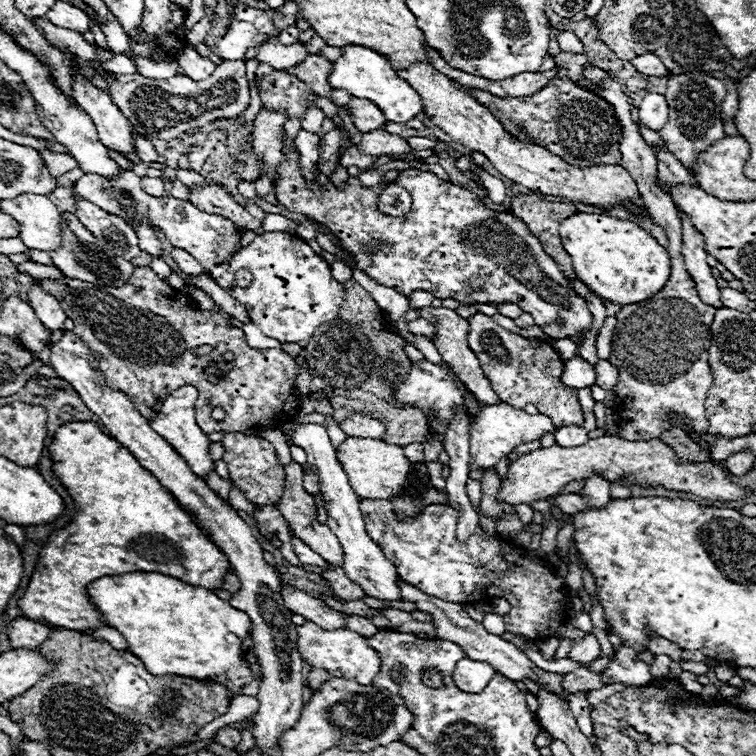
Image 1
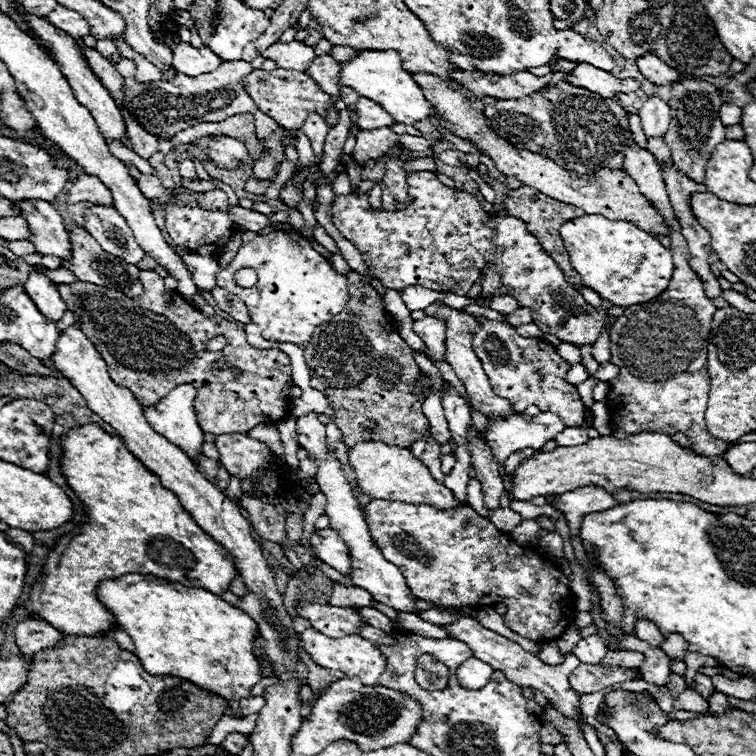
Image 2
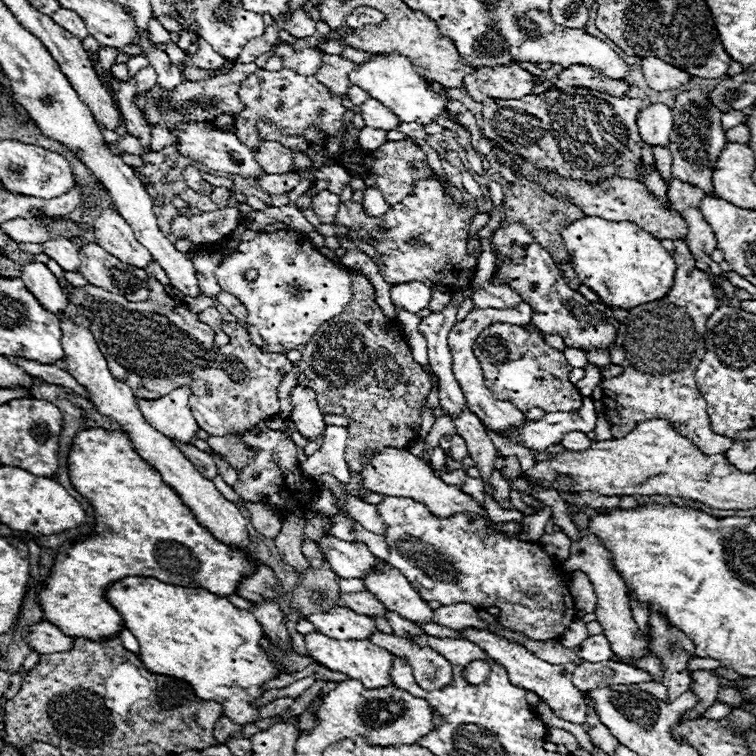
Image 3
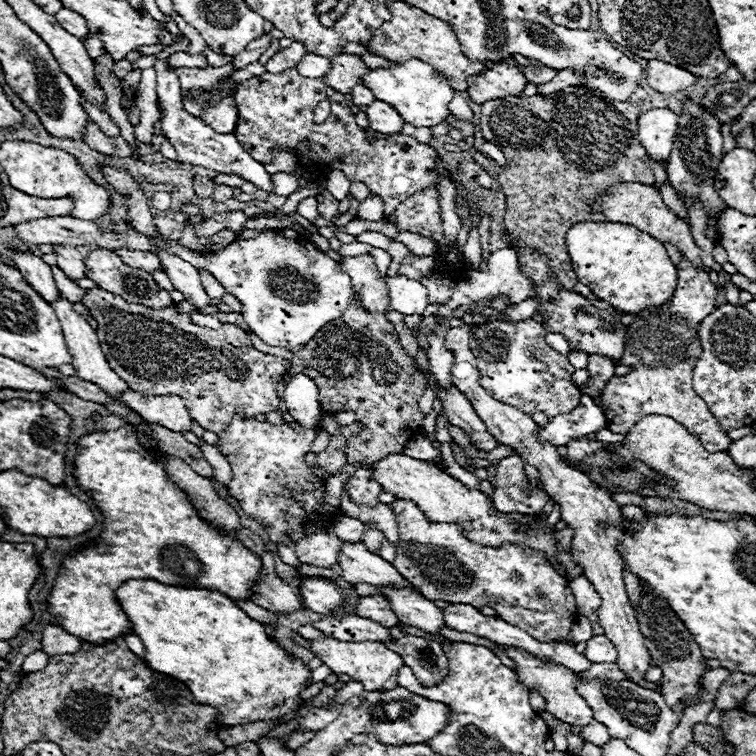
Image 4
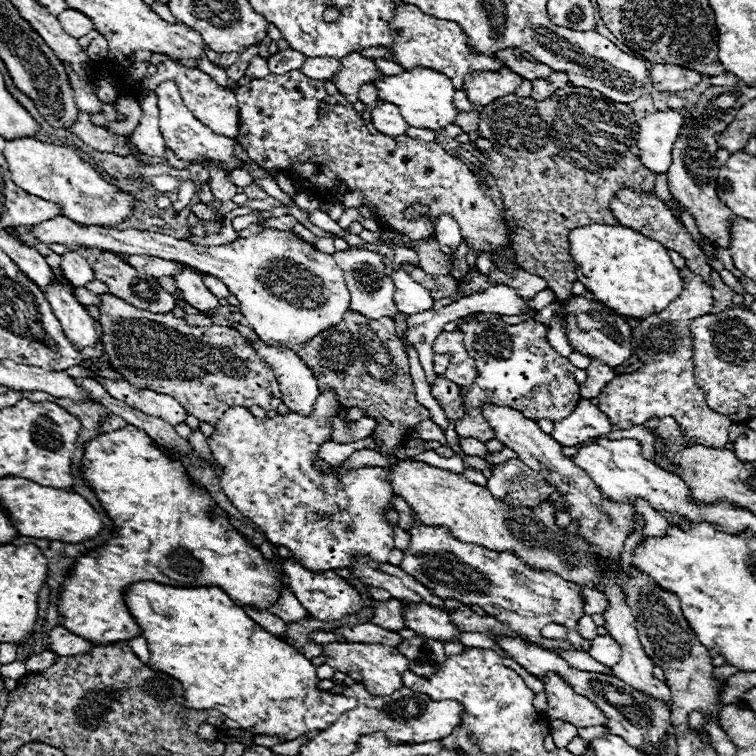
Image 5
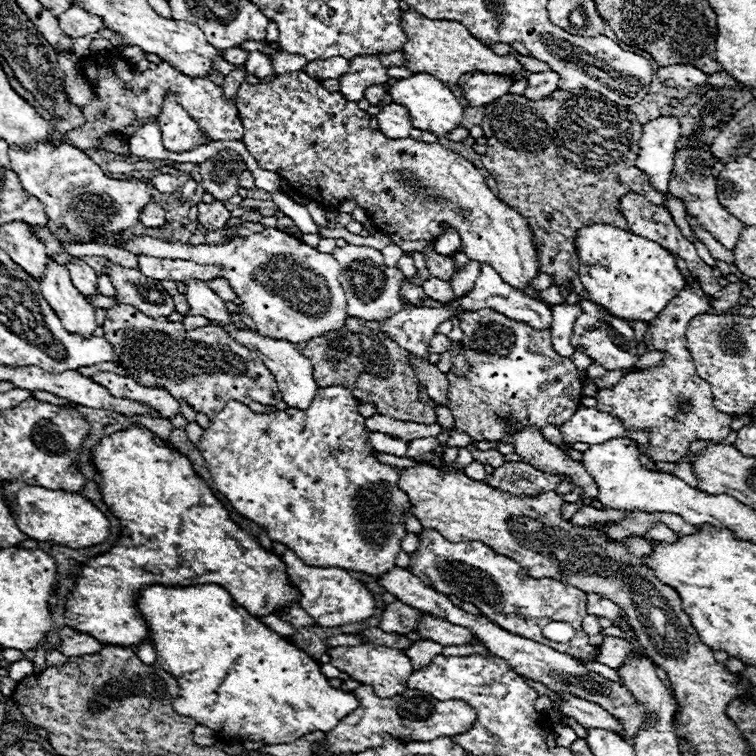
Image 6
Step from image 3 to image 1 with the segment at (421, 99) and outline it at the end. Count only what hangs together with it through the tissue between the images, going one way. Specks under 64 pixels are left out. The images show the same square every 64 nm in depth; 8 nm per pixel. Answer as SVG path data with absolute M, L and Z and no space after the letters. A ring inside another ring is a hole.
M344 46L342 58L334 62L334 72L330 76L332 88L344 88L352 96L364 96L366 100L372 100L390 122L408 122L412 118L418 118L424 114L424 104L420 96L416 96L416 90L408 86L404 78L398 76L398 72L390 66L390 60L370 48L362 46Z

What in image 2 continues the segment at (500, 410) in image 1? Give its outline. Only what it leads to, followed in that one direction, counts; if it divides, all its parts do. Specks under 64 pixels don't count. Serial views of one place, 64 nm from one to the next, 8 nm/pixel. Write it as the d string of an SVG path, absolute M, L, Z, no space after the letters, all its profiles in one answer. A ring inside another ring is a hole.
M540 412L534 418L524 414L514 414L502 422L488 422L488 430L482 432L482 438L492 448L494 460L504 462L512 452L520 448L542 450L548 440L554 440L564 432L566 424L560 416L552 412Z

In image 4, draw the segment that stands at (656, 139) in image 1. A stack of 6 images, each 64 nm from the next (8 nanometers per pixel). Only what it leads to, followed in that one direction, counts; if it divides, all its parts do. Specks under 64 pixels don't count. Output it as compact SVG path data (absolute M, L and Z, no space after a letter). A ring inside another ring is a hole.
M669 180L666 181L664 186L660 189L661 197L664 203L679 217L689 223L689 217L684 204L681 202L676 194L676 191L672 188Z

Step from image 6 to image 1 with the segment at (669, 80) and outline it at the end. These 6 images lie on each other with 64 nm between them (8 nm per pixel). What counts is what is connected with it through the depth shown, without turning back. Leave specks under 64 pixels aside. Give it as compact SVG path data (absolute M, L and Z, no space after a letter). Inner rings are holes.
M642 54L642 56L636 56L632 60L634 68L640 72L640 74L646 74L646 76L672 76L668 72L668 68L662 64L662 60L656 56L656 54Z

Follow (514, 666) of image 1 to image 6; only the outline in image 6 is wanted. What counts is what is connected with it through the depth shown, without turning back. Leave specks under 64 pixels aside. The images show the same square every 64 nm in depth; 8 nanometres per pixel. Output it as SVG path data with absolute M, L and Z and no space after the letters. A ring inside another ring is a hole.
M562 696L562 700L564 700L564 706L562 706L564 716L576 718L582 726L604 728L604 730L610 730L610 732L616 732L618 736L622 736L624 728L620 724L620 720L616 720L612 714L608 714L598 704L588 702L588 700L580 700L574 696Z

